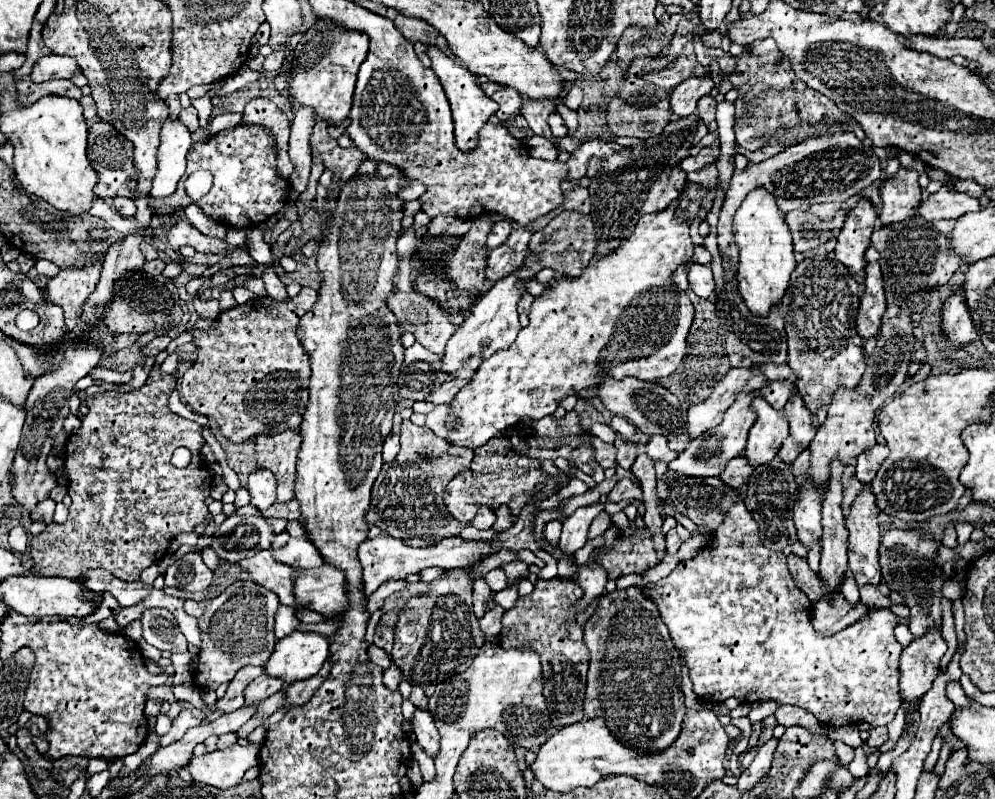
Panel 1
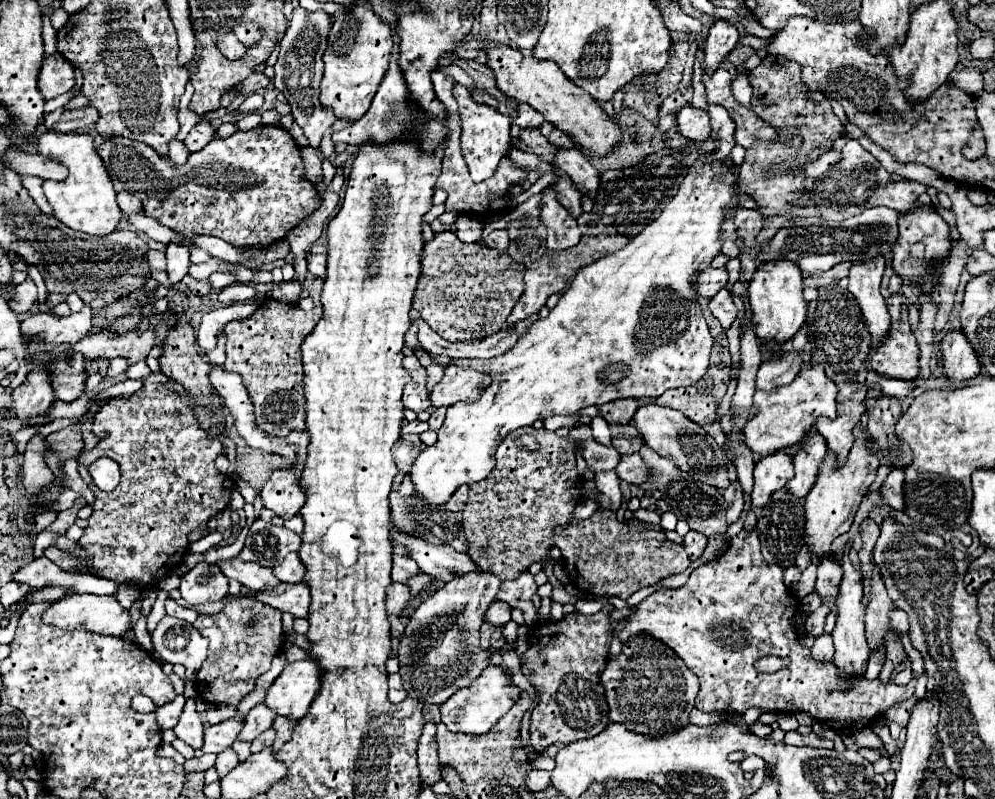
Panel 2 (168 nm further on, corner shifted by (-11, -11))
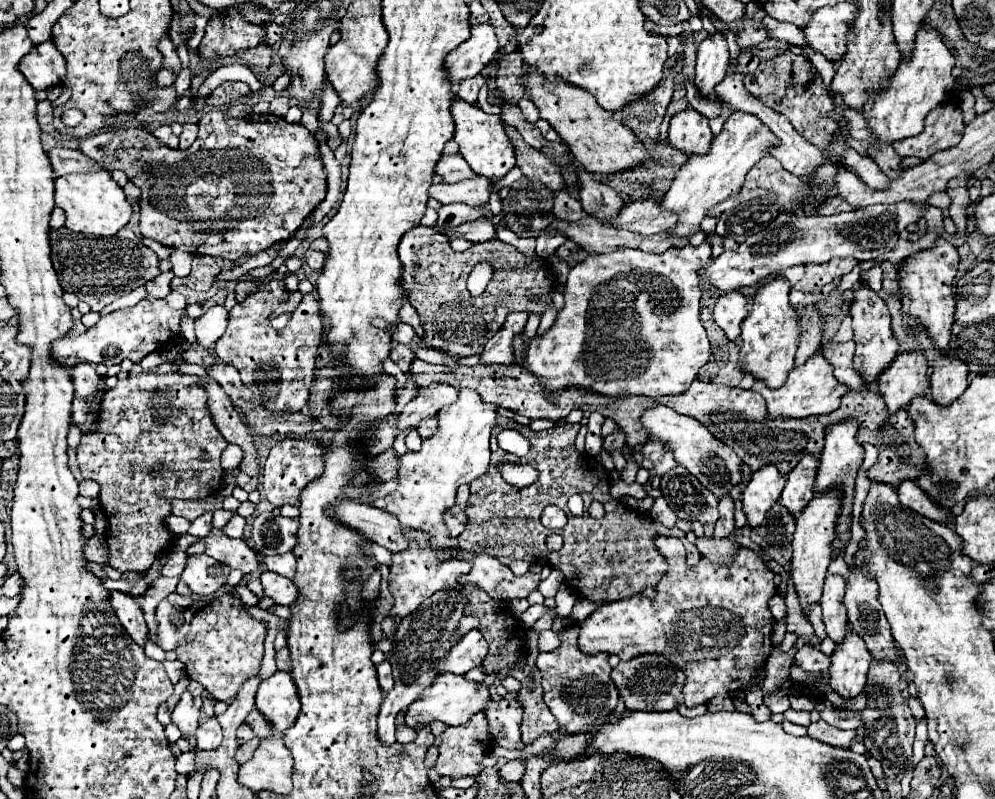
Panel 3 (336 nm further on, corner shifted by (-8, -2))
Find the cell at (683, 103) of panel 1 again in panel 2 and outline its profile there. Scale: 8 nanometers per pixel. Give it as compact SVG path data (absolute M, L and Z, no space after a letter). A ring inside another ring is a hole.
M685 105L677 115L677 131L693 141L705 141L711 133L709 113L705 109L695 109Z

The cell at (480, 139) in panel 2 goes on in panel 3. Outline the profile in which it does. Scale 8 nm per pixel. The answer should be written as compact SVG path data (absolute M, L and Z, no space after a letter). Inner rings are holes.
M458 100L452 102L452 116L454 116L454 124L456 124L454 140L460 146L462 158L470 164L470 168L476 174L486 176L490 182L502 180L516 166L516 156L514 156L512 142L504 132L500 116L486 114L476 104L466 104L466 102L458 102Z

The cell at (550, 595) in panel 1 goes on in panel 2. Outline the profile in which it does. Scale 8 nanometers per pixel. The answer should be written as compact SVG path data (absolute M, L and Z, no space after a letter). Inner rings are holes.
M605 605L595 615L581 615L581 613L569 613L561 621L537 621L529 627L527 641L529 647L521 655L521 671L529 679L529 683L539 691L539 703L533 709L531 715L531 745L535 751L545 751L549 745L561 743L573 743L579 739L595 737L607 727L607 701L603 693L603 685L599 681L599 673L605 667L605 661L609 657L609 643L613 637L613 625L611 625L611 611L613 605Z

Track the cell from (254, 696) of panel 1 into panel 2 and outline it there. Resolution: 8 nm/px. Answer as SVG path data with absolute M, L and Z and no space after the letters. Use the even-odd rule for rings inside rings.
M259 703L255 705L247 717L245 717L245 727L241 729L239 733L239 739L247 739L247 741L253 741L259 733L263 733L265 729L269 729L275 721L277 713L273 713L265 703Z

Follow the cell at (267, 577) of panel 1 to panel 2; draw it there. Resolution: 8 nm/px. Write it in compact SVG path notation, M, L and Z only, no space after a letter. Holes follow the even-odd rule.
M233 557L229 561L217 563L225 577L237 579L241 585L253 589L253 591L265 591L267 587L279 587L281 581L273 575L273 569L261 567L259 563L245 563L239 557Z

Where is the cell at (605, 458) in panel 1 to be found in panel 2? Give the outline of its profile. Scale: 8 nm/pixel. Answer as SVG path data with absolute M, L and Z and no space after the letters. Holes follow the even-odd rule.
M639 453L621 455L621 461L615 467L615 473L629 485L633 485L633 483L639 485L639 483L647 481L647 465L641 461Z

